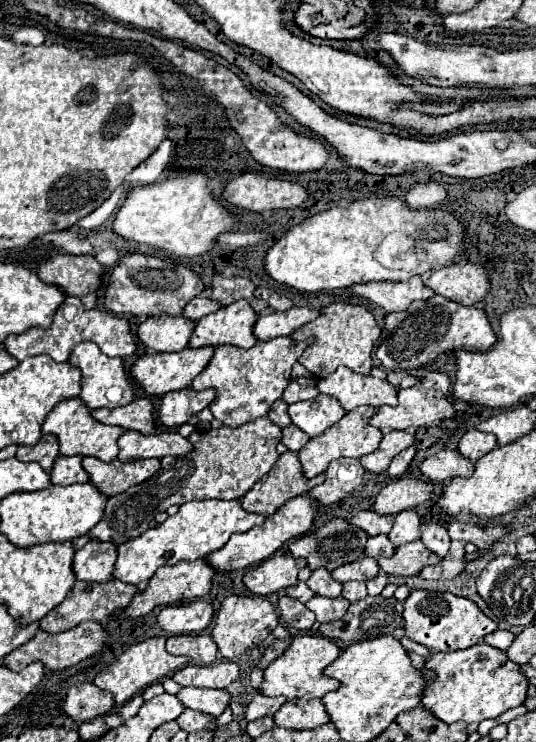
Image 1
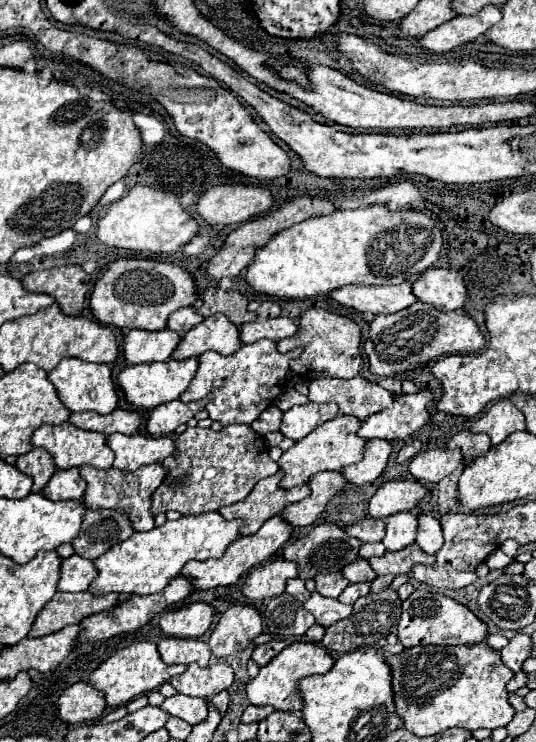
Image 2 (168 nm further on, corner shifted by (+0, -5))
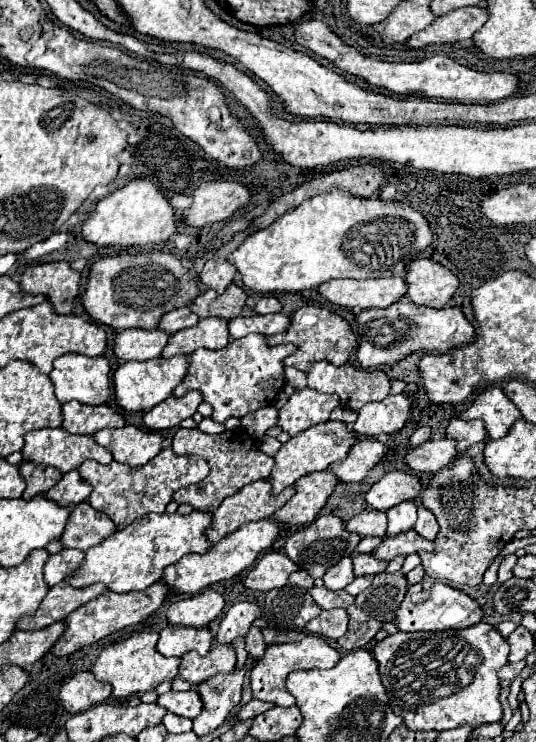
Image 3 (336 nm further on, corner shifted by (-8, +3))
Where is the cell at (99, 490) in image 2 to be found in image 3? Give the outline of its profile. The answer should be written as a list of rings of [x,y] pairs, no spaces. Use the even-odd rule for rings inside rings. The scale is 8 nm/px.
[[[164,448],[156,458],[140,468],[132,468],[120,462],[110,462],[102,466],[96,460],[86,460],[78,468],[78,472],[92,486],[92,494],[88,498],[90,506],[106,514],[116,526],[128,526],[144,514],[164,512],[166,506],[172,502],[172,494],[180,488],[204,480],[210,472],[210,466],[200,456],[178,456],[170,448]]]

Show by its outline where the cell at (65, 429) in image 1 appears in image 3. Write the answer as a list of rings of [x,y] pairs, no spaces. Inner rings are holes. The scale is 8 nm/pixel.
[[[44,428],[44,430],[36,430],[36,432],[28,432],[24,438],[24,448],[22,448],[22,460],[24,462],[34,462],[34,464],[44,464],[44,466],[54,466],[58,468],[62,474],[76,470],[84,460],[96,460],[100,464],[110,464],[112,462],[112,454],[104,448],[98,446],[96,442],[92,442],[92,436],[76,436],[76,434],[68,434],[62,428]]]

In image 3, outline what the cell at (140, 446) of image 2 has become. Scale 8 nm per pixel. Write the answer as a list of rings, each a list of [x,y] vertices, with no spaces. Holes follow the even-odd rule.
[[[124,426],[116,430],[98,430],[94,440],[108,448],[116,462],[140,468],[152,460],[160,450],[164,438],[158,432],[140,430],[136,426]]]

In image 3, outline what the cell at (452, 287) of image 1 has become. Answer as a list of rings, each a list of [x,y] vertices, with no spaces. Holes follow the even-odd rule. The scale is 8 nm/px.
[[[414,260],[406,272],[406,296],[418,306],[444,308],[458,288],[458,278],[432,260]]]

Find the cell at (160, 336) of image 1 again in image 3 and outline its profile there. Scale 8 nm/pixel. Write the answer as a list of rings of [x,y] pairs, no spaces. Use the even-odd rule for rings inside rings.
[[[124,330],[118,332],[114,338],[114,356],[120,362],[130,362],[130,360],[152,360],[158,358],[162,348],[168,342],[168,334],[162,330]]]

